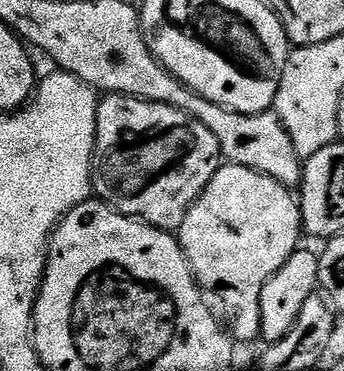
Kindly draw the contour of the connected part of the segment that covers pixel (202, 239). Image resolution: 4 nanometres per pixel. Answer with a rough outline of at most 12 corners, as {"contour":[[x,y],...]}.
{"contour":[[225,163],[178,229],[201,289],[259,337],[298,251],[297,197]]}

